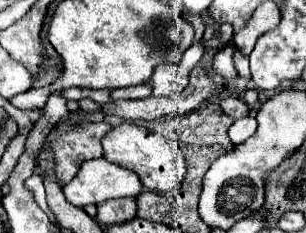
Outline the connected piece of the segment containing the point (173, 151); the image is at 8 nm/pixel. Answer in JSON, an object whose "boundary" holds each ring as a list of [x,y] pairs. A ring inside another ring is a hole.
{"boundary":[[[122,123],[114,127],[102,139],[102,147],[104,147],[104,159],[128,171],[134,171],[148,191],[174,191],[186,177],[186,163],[180,147],[168,137],[152,133],[134,123]]]}

